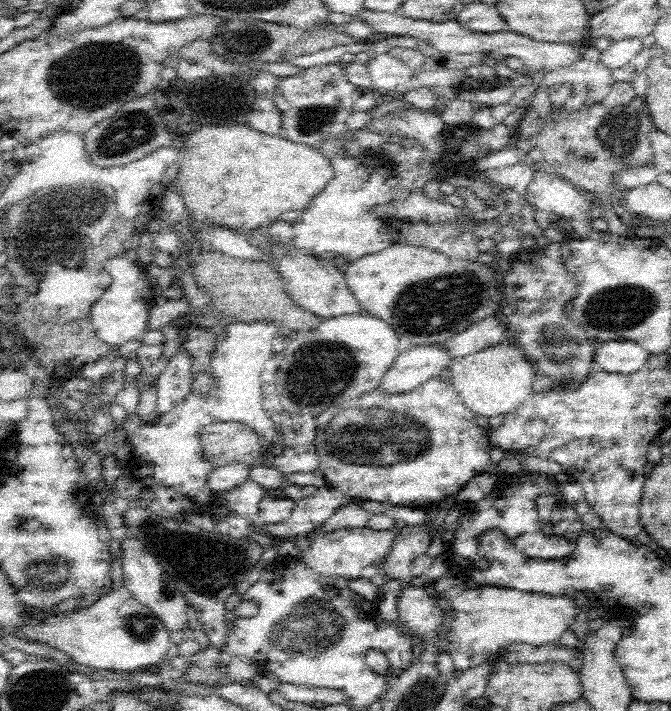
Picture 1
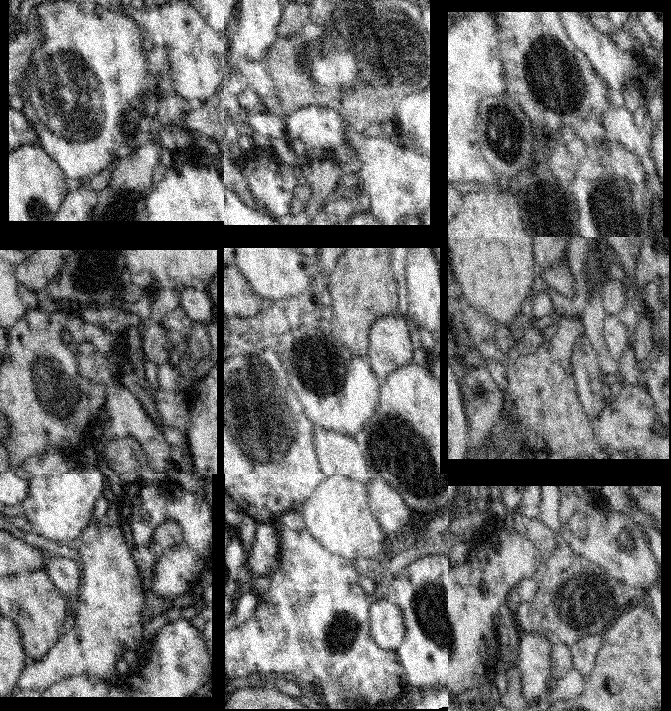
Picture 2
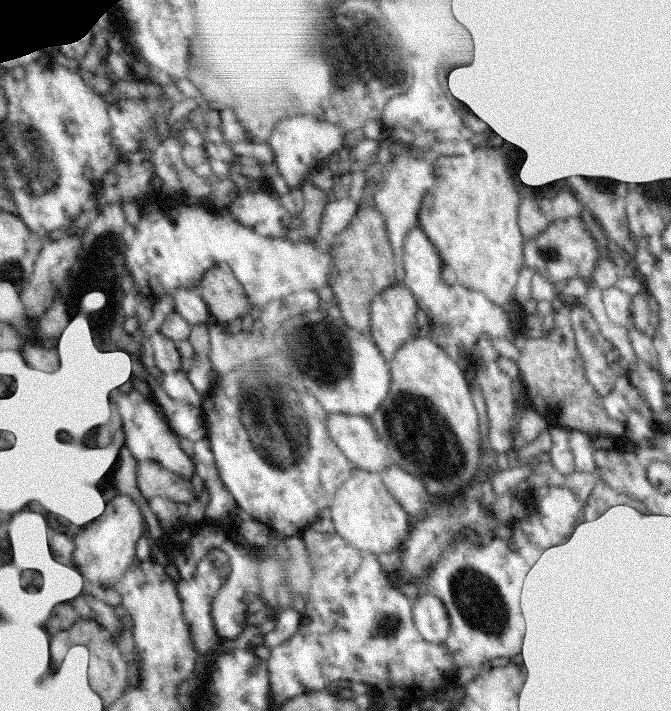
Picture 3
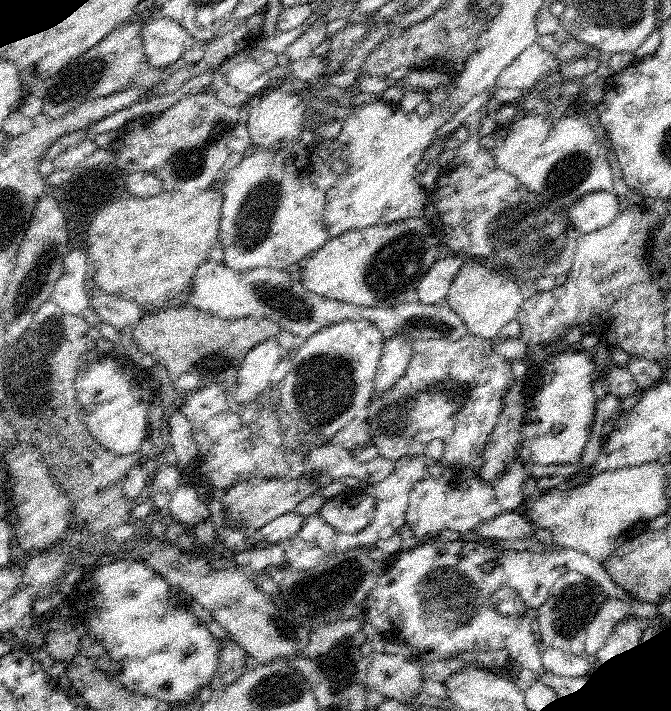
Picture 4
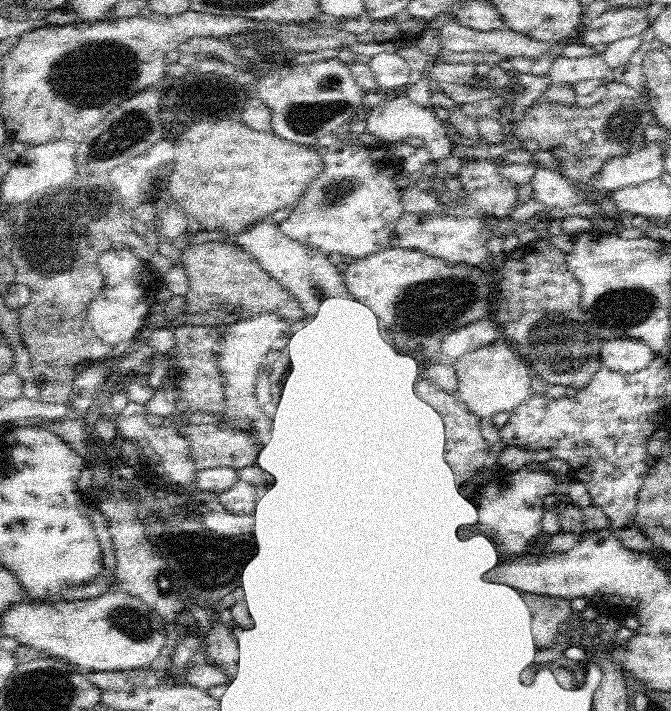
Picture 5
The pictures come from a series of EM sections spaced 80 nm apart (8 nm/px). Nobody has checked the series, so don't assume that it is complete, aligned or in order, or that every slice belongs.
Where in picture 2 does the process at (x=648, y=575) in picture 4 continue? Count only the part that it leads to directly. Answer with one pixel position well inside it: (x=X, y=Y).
(x=38, y=611)

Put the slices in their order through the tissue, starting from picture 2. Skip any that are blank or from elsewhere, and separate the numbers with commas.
2, 3, 1, 5, 4

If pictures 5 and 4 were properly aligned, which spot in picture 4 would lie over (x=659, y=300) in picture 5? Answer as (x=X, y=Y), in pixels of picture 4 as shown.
(x=593, y=152)

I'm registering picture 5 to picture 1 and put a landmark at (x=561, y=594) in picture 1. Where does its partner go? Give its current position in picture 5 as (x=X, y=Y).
(x=561, y=594)

